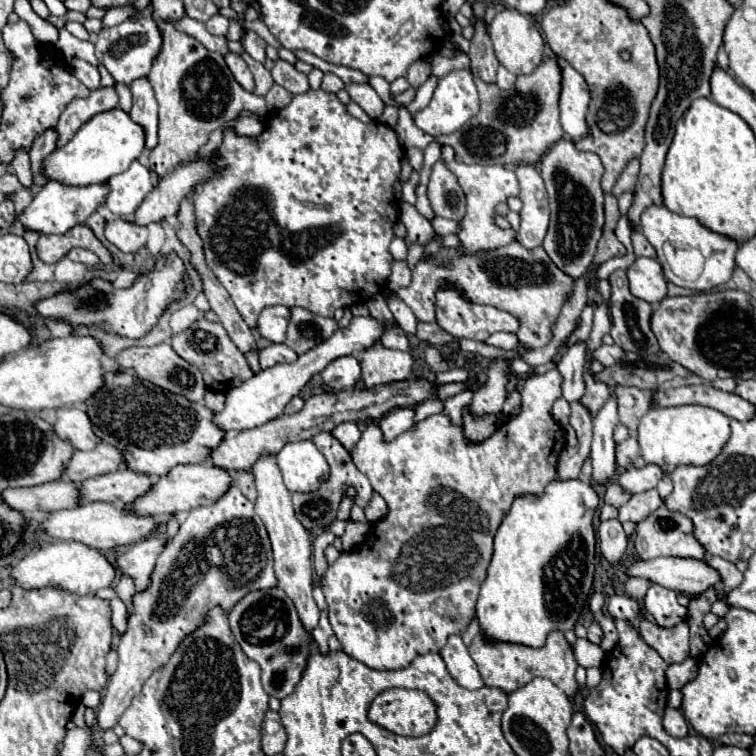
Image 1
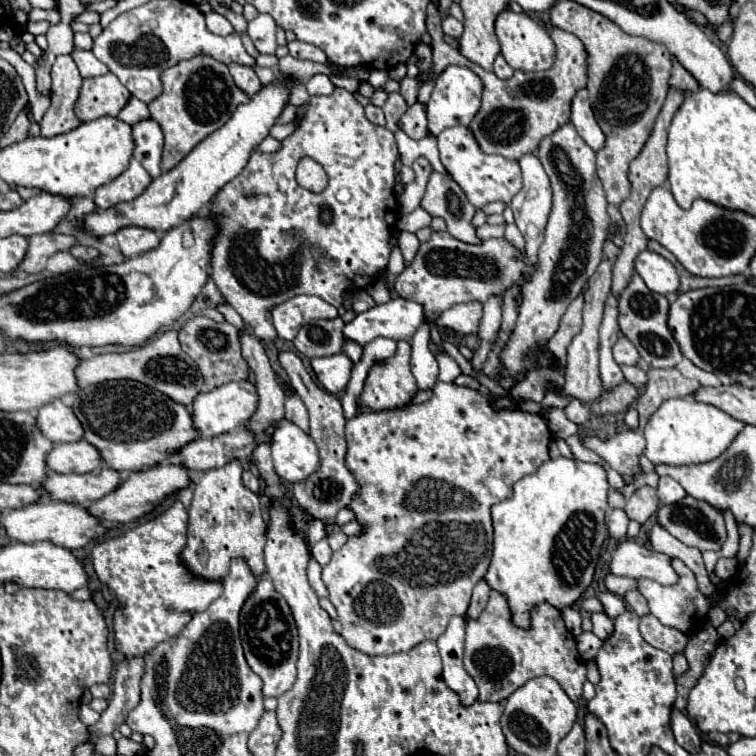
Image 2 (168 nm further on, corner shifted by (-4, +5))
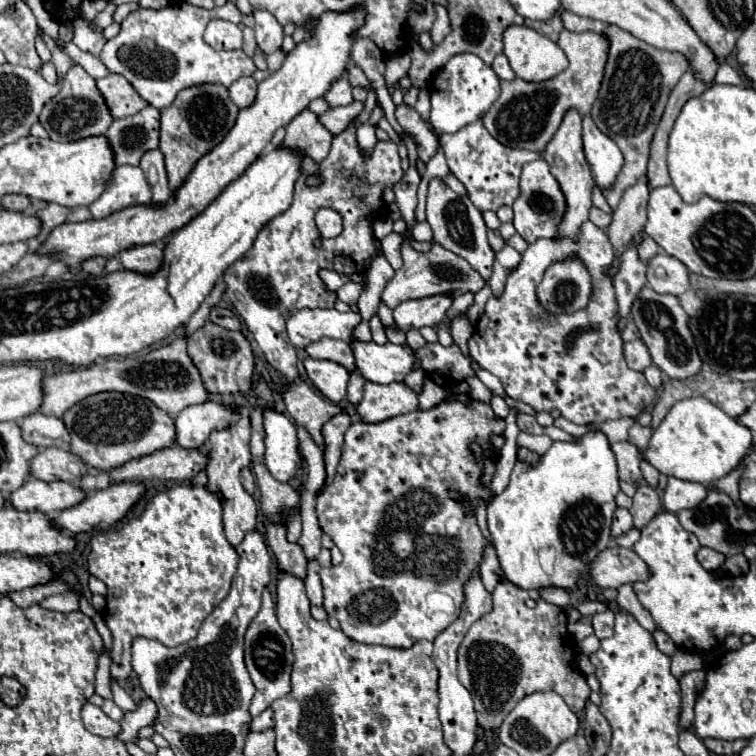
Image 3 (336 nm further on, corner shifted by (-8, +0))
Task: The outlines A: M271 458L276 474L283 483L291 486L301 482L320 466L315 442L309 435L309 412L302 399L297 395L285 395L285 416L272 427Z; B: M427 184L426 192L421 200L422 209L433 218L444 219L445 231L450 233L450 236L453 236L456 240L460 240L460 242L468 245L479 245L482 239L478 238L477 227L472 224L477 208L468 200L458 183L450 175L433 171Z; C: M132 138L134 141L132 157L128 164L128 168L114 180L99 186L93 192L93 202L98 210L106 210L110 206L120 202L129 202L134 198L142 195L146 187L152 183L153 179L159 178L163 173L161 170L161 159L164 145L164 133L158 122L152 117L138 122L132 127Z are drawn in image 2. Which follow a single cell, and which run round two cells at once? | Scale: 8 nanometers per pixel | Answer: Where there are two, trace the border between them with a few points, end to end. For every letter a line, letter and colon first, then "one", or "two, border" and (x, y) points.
A: two, border (283, 418), (293, 421), (308, 433)
B: one
C: two, border (132, 157), (143, 167), (153, 178)

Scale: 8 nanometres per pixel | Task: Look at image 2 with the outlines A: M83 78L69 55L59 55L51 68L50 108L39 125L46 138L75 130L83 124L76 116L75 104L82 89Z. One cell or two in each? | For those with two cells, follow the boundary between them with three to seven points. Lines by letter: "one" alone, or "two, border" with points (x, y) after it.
A: one

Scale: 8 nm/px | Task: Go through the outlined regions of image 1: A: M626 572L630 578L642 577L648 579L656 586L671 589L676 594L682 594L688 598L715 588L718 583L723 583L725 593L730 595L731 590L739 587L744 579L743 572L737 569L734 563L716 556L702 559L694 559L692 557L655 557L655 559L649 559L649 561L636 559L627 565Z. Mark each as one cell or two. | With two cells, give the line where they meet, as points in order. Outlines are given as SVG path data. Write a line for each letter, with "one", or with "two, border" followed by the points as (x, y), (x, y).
A: two, border (705, 558), (716, 569), (723, 582)

